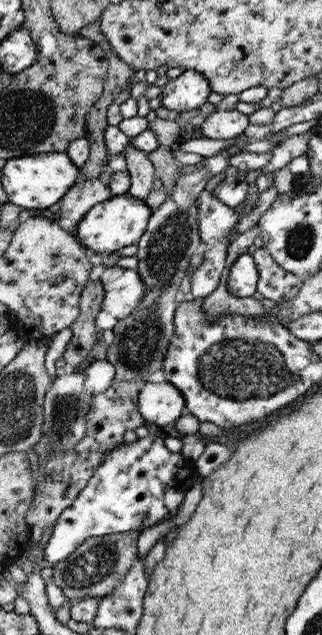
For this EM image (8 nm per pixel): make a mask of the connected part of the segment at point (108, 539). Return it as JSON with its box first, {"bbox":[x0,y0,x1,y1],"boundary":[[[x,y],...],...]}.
{"bbox":[50,531,140,601],"boundary":[[[140,531],[118,532],[91,537],[65,559],[64,563],[50,566],[54,569],[52,580],[70,601],[85,597],[101,597],[111,594],[125,578],[138,557],[137,543]]]}

